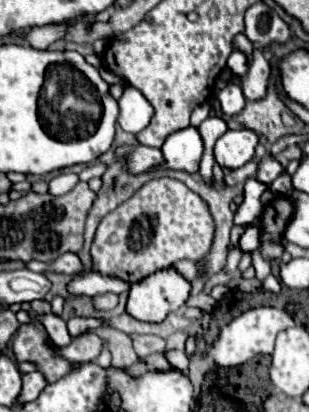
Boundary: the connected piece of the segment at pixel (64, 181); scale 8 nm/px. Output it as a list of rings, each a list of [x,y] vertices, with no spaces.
[[[60,174],[60,176],[56,176],[56,178],[52,178],[52,182],[50,182],[50,194],[54,194],[54,196],[62,196],[62,194],[66,194],[66,192],[70,192],[76,184],[78,184],[78,174]]]

